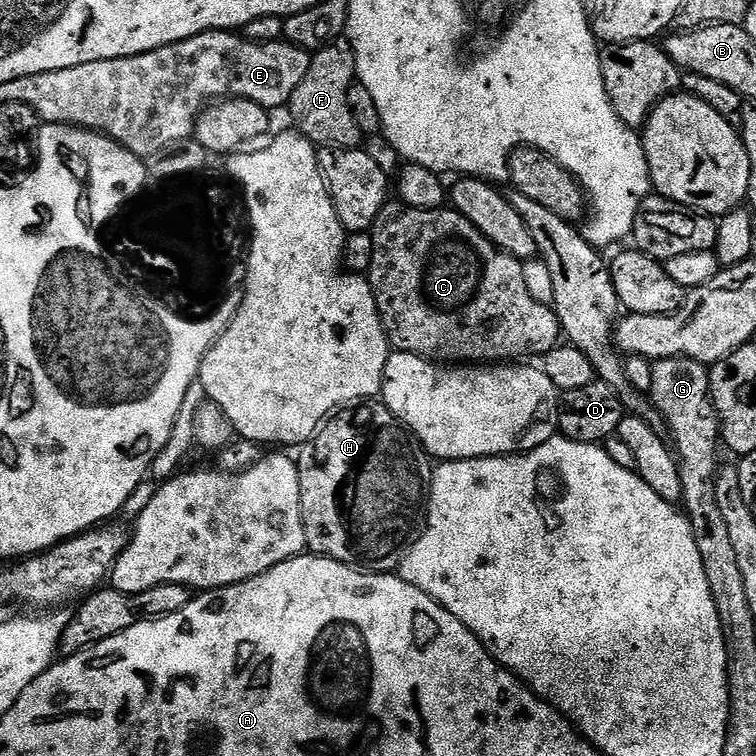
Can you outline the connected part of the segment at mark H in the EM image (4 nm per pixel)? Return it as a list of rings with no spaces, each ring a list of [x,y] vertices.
[[[360,402],[351,410],[340,410],[335,413],[321,427],[320,431],[299,449],[298,467],[300,469],[300,509],[304,523],[304,542],[309,553],[318,556],[328,556],[343,564],[350,564],[353,568],[365,572],[382,572],[392,574],[399,569],[404,561],[404,553],[409,552],[424,533],[424,526],[428,519],[428,496],[432,493],[433,461],[423,447],[414,439],[411,432],[401,424],[400,420],[382,402]]]

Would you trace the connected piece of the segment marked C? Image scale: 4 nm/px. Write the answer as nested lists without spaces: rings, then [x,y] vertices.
[[[389,202],[378,214],[378,218],[371,226],[372,241],[374,242],[374,262],[370,262],[370,270],[366,273],[368,284],[376,299],[376,309],[380,311],[380,321],[388,335],[388,343],[397,352],[414,354],[427,360],[437,362],[520,362],[524,356],[543,357],[545,352],[557,347],[562,340],[560,322],[555,312],[549,305],[534,302],[530,298],[530,290],[526,290],[526,278],[522,278],[523,263],[506,254],[474,222],[470,222],[462,213],[451,207],[435,208],[434,210],[418,210],[399,202]]]

